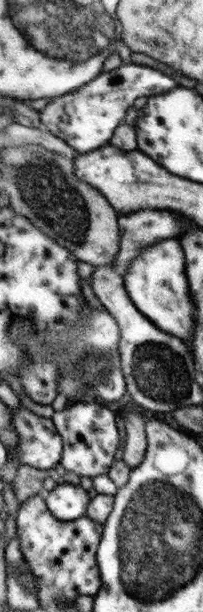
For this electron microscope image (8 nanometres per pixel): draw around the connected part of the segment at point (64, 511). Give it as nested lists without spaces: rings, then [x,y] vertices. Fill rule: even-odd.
[[[69,482],[58,484],[44,495],[48,509],[62,521],[76,521],[81,516],[86,516],[85,510],[90,505],[87,490]]]

